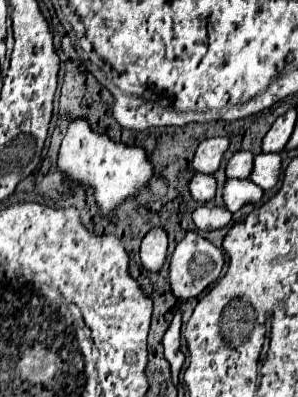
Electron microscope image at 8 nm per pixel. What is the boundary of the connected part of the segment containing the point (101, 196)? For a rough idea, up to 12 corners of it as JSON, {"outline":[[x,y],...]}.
{"outline":[[70,123],[66,181],[94,189],[104,215],[152,177],[144,149]]}

